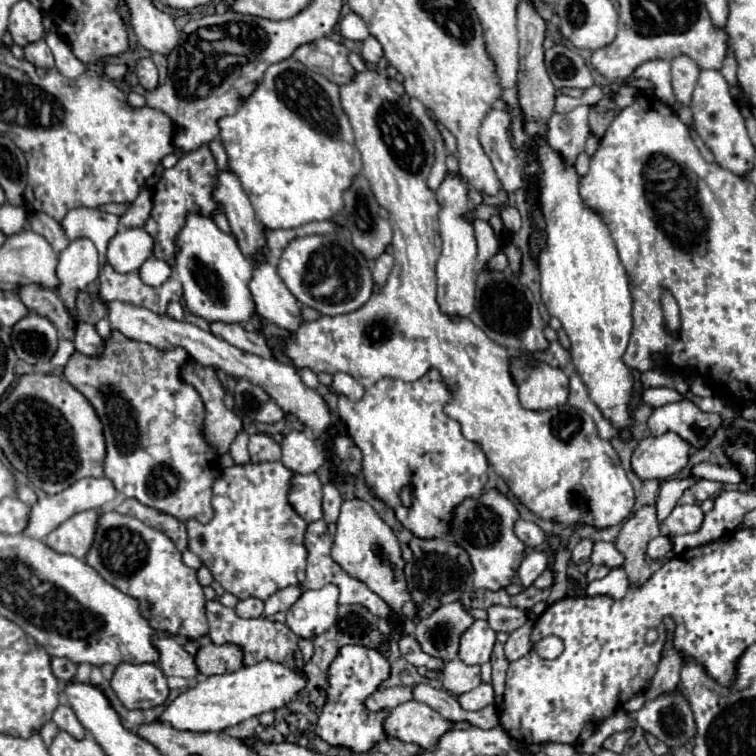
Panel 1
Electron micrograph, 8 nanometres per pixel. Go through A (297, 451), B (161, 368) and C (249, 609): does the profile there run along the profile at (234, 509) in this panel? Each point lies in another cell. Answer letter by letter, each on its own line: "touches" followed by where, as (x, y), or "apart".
A: touches (286, 467)
B: touches (210, 503)
C: touches (253, 597)

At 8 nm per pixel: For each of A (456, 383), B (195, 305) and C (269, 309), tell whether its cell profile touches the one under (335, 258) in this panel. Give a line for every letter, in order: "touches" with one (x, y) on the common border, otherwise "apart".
A: touches (348, 311)
B: apart
C: touches (288, 289)

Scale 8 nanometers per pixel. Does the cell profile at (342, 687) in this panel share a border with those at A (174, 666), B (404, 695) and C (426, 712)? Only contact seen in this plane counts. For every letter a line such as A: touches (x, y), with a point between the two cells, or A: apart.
A: apart
B: touches (367, 707)
C: touches (383, 724)

